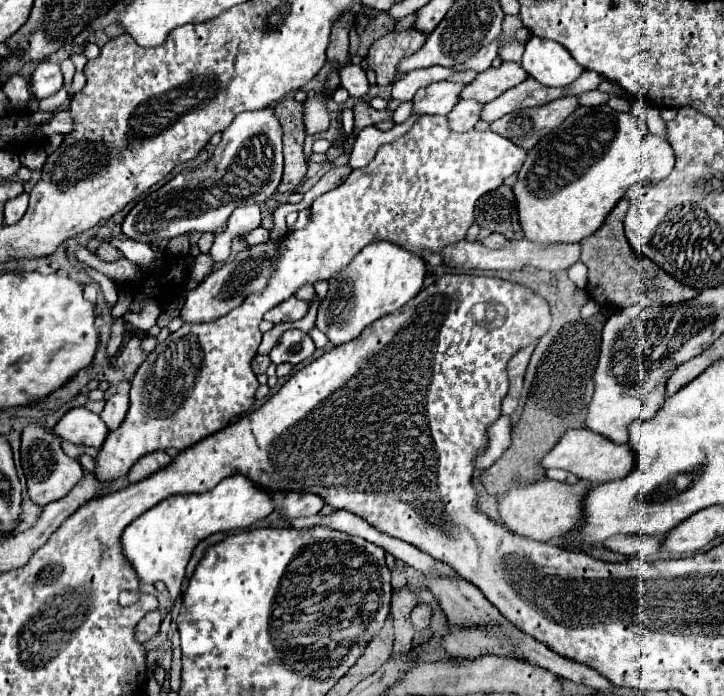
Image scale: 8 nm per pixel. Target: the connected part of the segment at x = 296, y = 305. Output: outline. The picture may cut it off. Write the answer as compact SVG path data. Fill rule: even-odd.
M297 296L285 300L281 306L275 306L273 310L269 310L265 314L265 320L279 324L279 322L293 322L293 320L301 320L309 310L309 304L305 300L299 300Z

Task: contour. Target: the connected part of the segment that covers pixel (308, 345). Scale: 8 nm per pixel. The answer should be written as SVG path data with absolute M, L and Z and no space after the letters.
M287 330L279 338L279 342L273 346L273 350L269 352L269 358L273 364L281 364L281 362L299 364L305 358L309 358L313 352L315 352L315 344L307 332Z

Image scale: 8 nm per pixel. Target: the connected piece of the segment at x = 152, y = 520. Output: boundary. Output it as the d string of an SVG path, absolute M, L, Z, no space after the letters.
M229 476L221 480L213 490L203 494L179 494L165 498L145 514L137 518L137 522L131 522L123 536L121 546L125 558L133 564L137 570L139 580L143 582L165 582L167 590L173 602L165 618L163 619L158 635L164 644L168 639L171 625L171 616L174 605L179 597L179 588L185 576L187 562L195 550L195 546L205 540L211 534L217 532L229 532L229 530L241 530L249 528L253 522L267 518L275 510L275 502L269 492L249 482L245 476Z

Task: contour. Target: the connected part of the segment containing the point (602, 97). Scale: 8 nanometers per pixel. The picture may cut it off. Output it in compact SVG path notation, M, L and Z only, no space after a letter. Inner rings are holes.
M591 90L591 92L585 92L579 98L579 104L581 106L601 106L609 100L609 94L607 92L601 92L601 90Z

